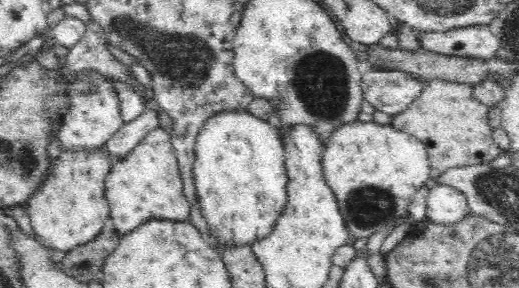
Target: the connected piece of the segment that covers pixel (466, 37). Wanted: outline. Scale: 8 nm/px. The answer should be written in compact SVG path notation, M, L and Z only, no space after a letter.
M485 24L445 32L415 32L415 36L421 49L447 56L489 60L502 47L499 37Z

